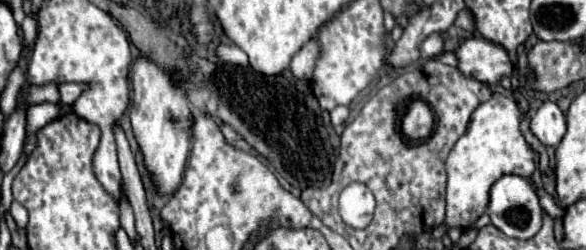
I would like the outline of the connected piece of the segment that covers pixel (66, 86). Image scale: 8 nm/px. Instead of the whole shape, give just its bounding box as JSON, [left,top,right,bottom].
[59,83,89,105]

